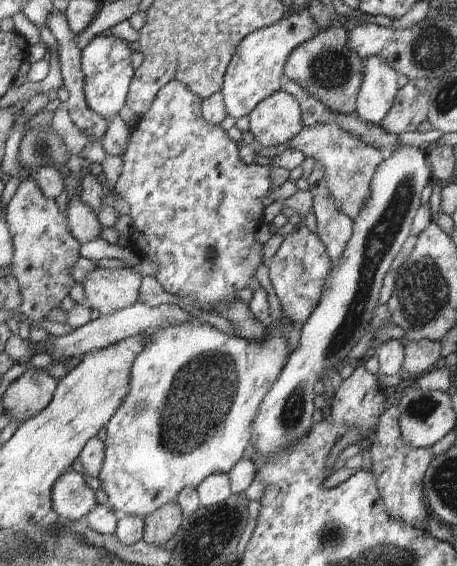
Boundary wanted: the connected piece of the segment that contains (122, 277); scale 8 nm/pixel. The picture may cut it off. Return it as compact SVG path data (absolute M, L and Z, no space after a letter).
M97 267L85 278L85 294L91 310L111 315L137 303L142 278L131 268Z

